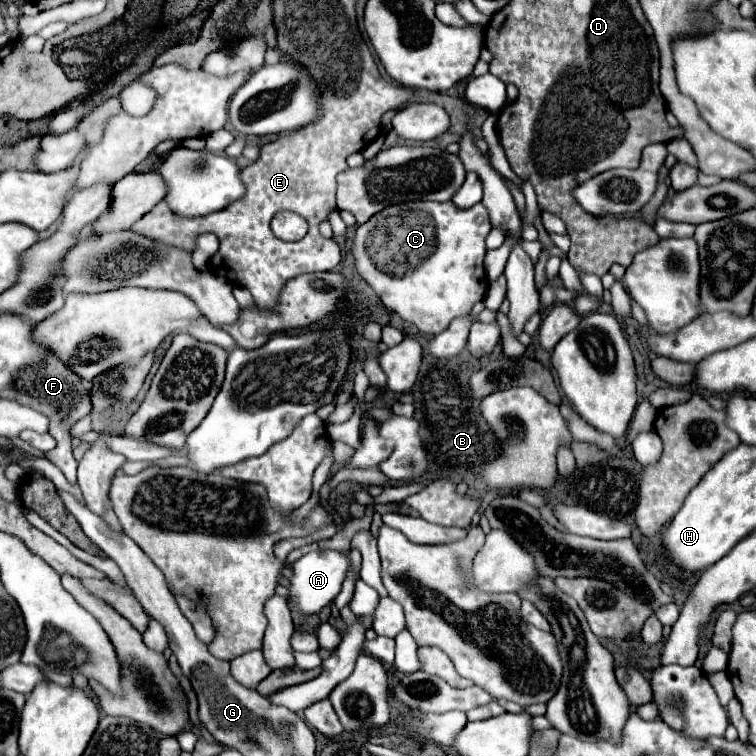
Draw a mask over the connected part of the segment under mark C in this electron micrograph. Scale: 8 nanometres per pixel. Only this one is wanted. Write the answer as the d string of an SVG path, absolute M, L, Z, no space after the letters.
M406 202L388 206L374 214L366 224L360 224L352 244L352 256L358 274L372 286L388 310L400 314L406 322L416 324L424 334L440 334L454 318L470 314L472 306L486 296L484 240L488 232L490 220L482 202L468 210L456 208L452 202Z

